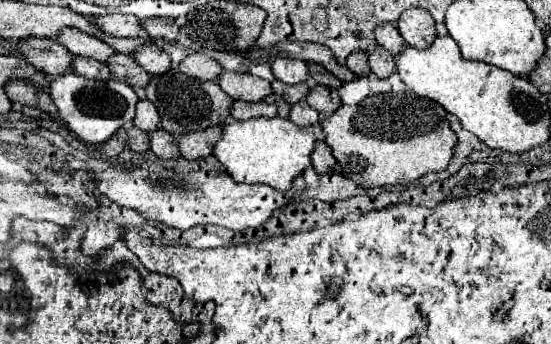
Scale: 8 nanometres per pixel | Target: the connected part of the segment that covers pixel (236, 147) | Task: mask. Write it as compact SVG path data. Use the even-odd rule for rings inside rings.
M252 118L248 122L230 122L224 126L224 136L214 148L214 156L226 172L244 184L268 184L274 190L288 192L296 176L312 166L310 154L316 138L312 126L296 126L288 118Z

